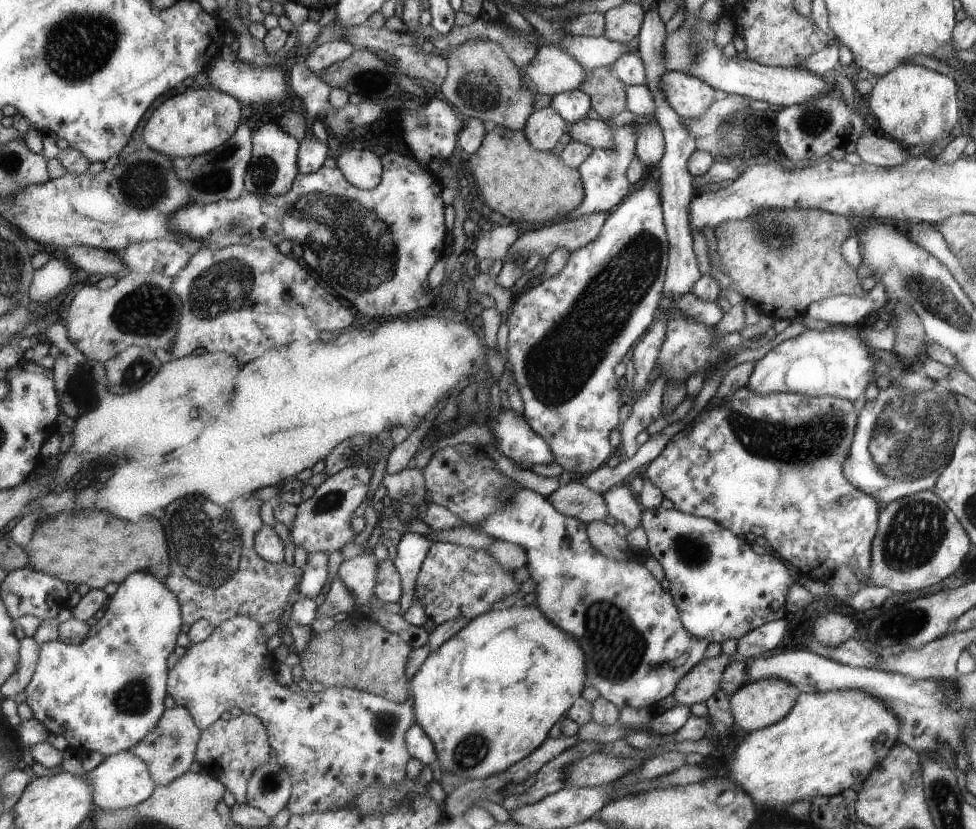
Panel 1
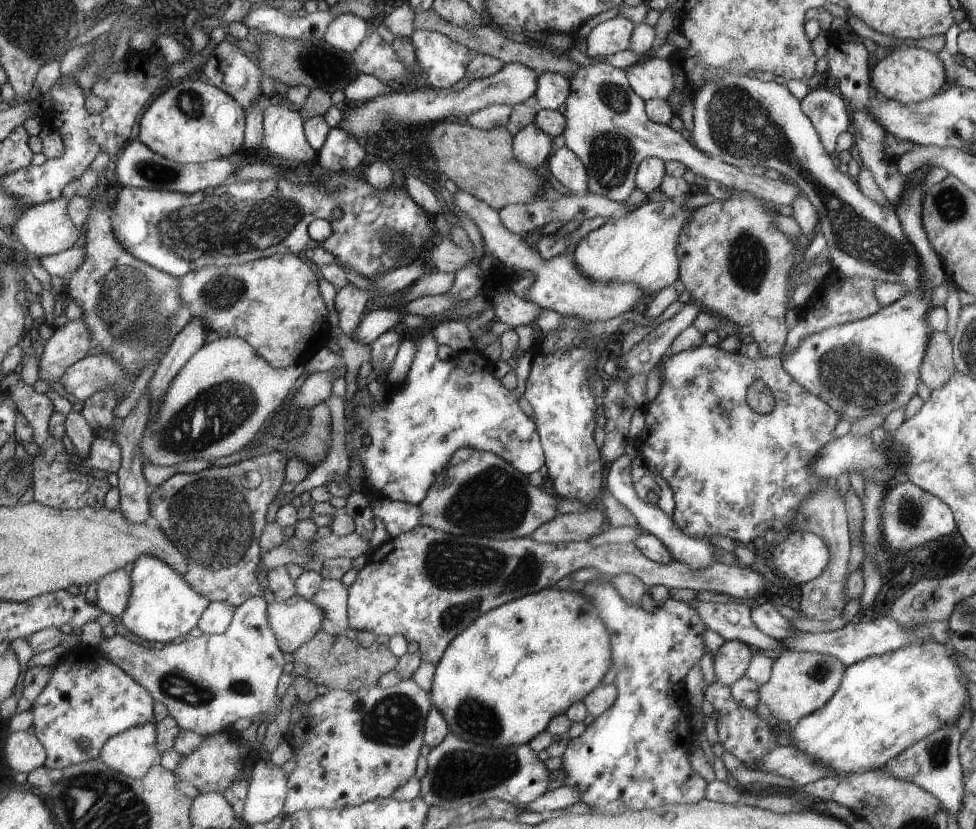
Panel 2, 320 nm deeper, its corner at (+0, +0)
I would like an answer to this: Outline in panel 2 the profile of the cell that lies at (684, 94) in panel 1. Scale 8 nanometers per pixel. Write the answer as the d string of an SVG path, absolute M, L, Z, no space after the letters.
M652 57L636 62L624 73L634 92L645 101L665 99L675 89L672 66L667 59Z

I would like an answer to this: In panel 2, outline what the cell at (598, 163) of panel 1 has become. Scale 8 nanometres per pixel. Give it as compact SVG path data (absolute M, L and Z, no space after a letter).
M594 62L593 64L580 66L568 78L568 85L571 90L567 95L566 101L563 103L564 110L562 113L565 117L565 126L562 132L564 146L583 163L586 170L586 188L591 193L608 198L610 201L623 203L623 200L633 190L633 176L636 176L635 168L639 168L639 164L644 158L657 157L663 162L680 162L695 175L705 177L709 180L715 180L715 182L719 182L725 188L731 188L733 191L740 190L748 192L773 205L790 205L799 194L802 194L802 190L793 182L785 179L767 179L764 175L756 176L746 170L738 169L736 166L728 165L721 162L721 159L709 156L701 152L697 147L691 146L687 139L681 136L681 133L673 131L668 125L654 123L645 114L645 100L634 92L624 71L608 63Z

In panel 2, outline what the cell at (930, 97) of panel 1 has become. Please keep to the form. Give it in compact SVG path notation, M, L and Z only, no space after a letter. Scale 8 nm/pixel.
M901 45L881 60L878 60L871 70L870 86L872 93L883 99L893 99L900 103L918 103L932 97L939 92L940 87L946 81L943 63L935 53L929 50Z

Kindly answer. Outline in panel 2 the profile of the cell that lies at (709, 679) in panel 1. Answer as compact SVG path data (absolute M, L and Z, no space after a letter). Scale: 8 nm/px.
M727 639L713 655L714 680L731 686L745 674L753 650L740 640Z

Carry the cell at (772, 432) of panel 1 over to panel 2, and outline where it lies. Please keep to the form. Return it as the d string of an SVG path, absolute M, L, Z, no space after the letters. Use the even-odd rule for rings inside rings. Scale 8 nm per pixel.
M716 345L701 346L680 351L676 354L669 355L665 361L659 365L660 385L659 391L655 398L642 406L642 413L644 414L644 426L639 434L633 439L633 446L637 454L640 456L651 474L658 474L665 480L671 489L674 509L672 517L676 525L690 537L696 539L708 539L709 536L727 536L735 542L744 546L751 546L751 538L759 536L764 530L772 529L769 532L787 532L787 525L793 526L791 520L795 520L795 516L799 513L800 506L803 505L805 497L816 493L816 490L824 485L820 478L817 478L811 470L812 458L819 453L819 450L825 446L829 441L835 438L833 434L833 427L837 423L837 414L829 408L829 406L822 400L809 394L804 387L791 378L783 367L781 358L777 355L765 357L755 360L747 360L743 358L737 351L721 352L721 349ZM753 380L761 380L762 387L766 387L774 398L774 408L766 414L755 413L745 401L745 391Z

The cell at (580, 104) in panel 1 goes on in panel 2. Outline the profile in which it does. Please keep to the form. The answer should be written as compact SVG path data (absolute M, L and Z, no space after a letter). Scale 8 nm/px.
M542 72L536 76L536 89L533 97L539 109L555 109L566 101L570 93L569 81L554 72Z

